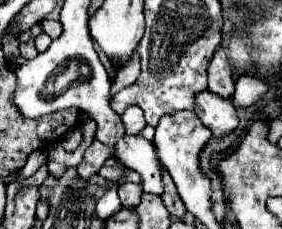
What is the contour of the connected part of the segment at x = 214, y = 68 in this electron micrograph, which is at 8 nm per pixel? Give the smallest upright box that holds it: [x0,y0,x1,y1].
[208,47,234,99]

